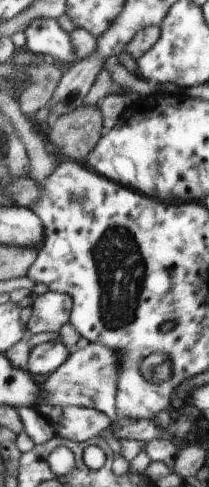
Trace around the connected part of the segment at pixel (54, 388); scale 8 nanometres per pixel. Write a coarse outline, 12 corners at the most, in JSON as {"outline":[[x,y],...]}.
{"outline":[[104,344],[75,348],[40,383],[36,406],[96,408],[111,424],[118,354]]}

